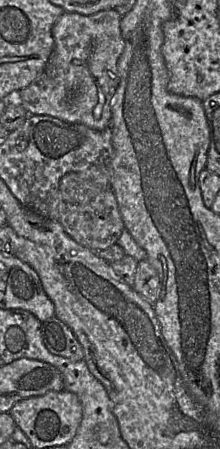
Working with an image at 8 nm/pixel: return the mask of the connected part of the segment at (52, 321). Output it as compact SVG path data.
M55 316L42 323L41 333L45 347L52 354L72 361L84 360L83 348L77 337L64 322Z

